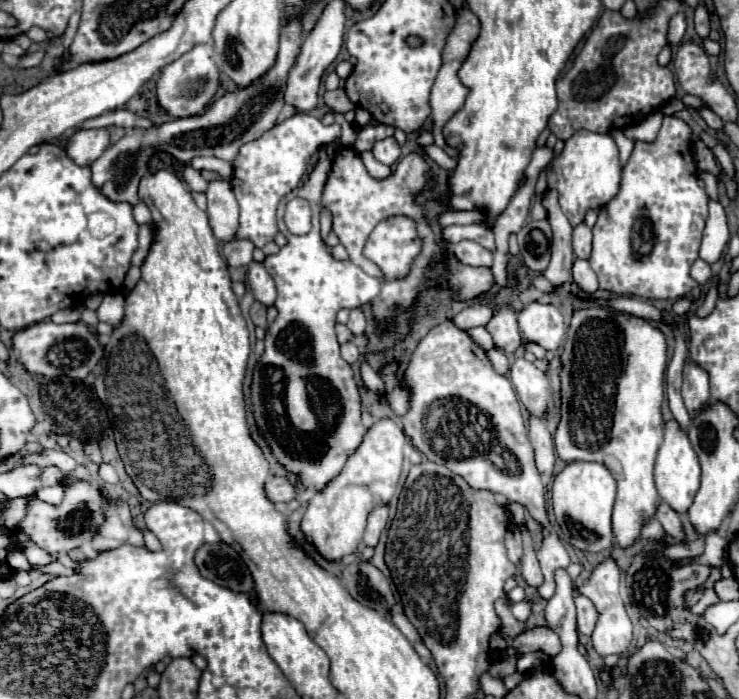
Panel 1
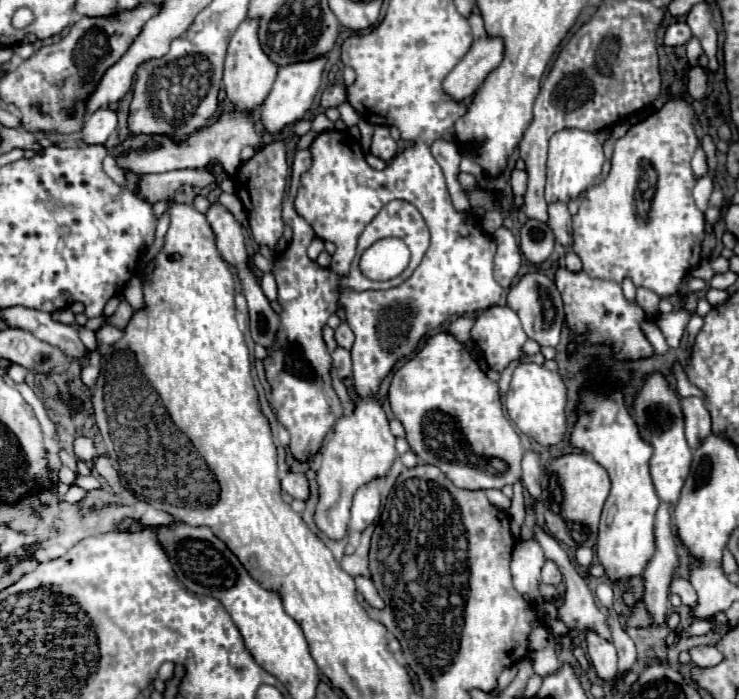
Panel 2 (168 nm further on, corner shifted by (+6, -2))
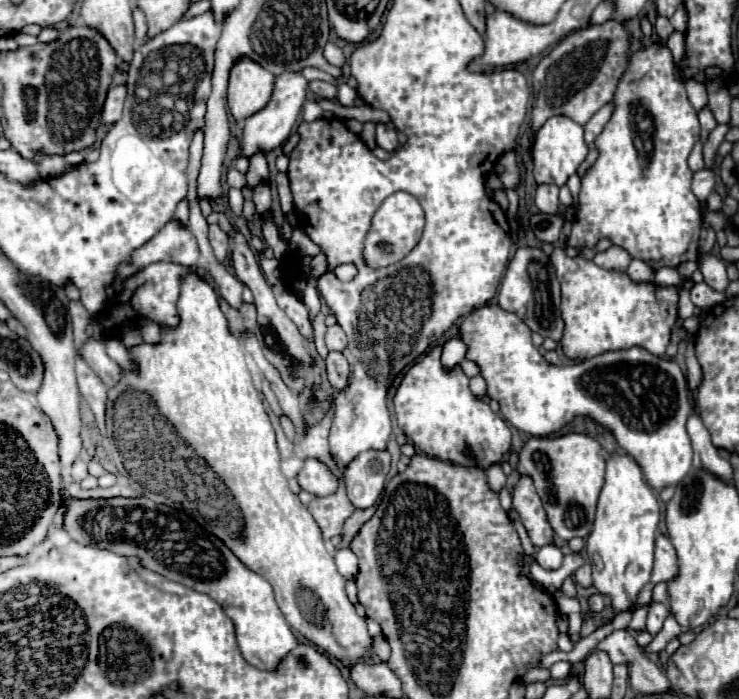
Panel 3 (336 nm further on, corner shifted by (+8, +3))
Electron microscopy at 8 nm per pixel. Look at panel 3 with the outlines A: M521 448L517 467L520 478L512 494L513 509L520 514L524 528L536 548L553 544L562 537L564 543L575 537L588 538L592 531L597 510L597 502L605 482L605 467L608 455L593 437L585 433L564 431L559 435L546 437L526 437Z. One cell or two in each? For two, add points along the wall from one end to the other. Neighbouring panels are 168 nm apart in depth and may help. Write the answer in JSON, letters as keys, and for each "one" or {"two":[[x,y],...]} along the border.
{"A":{"two":[[520,476],[526,475],[531,480],[541,501],[547,522],[556,538]]}}

